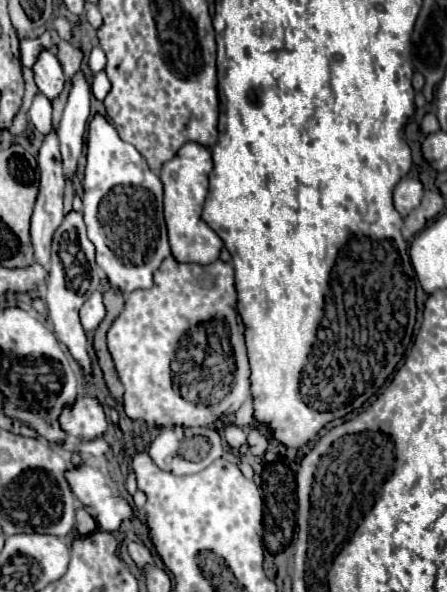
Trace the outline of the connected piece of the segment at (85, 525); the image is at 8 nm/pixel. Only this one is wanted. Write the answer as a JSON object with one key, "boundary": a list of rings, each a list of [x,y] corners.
{"boundary":[[[81,505],[75,513],[75,521],[77,521],[77,533],[79,535],[91,535],[97,529],[97,523],[93,519],[93,515],[89,513],[89,509],[85,505]]]}

